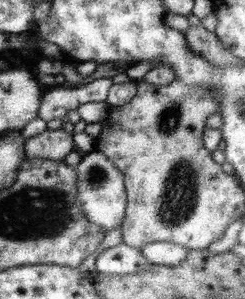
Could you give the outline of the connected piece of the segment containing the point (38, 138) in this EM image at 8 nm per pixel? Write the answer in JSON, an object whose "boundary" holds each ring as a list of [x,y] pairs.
{"boundary":[[[47,128],[24,142],[24,153],[27,159],[63,161],[73,150],[75,150],[75,144],[72,134],[63,128],[55,130]]]}

